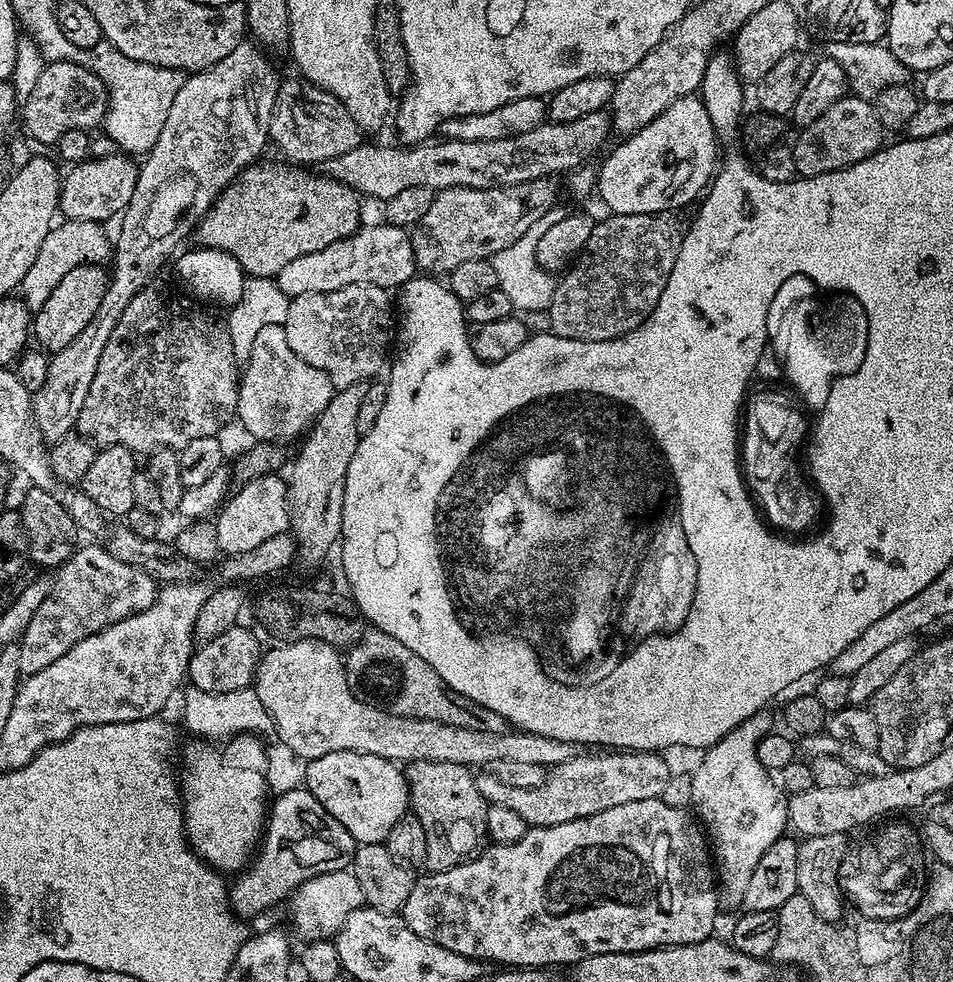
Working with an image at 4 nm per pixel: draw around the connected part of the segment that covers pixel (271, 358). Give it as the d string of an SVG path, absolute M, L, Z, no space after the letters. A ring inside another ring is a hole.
M283 324L258 330L239 377L238 406L235 419L256 442L299 441L326 410L333 394L330 378L308 365L290 348Z

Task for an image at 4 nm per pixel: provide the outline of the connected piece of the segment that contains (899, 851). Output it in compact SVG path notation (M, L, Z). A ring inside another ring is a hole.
M894 822L882 827L878 832L874 833L852 856L851 854L845 855L844 859L839 863L837 867L837 880L840 884L841 893L852 903L854 902L855 906L860 912L860 916L865 919L871 920L897 920L903 916L907 916L908 913L912 912L916 908L918 902L924 896L924 889L927 883L927 871L926 871L926 860L924 864L924 856L926 857L924 851L924 844L919 834L919 831L916 831L908 824L902 822Z

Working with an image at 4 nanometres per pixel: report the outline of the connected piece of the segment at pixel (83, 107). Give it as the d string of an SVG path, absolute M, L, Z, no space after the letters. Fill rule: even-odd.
M54 60L45 63L40 76L35 77L32 93L28 101L22 104L22 124L24 128L40 144L55 145L66 130L99 129L104 123L104 115L108 112L108 91L89 68L75 64L69 60Z

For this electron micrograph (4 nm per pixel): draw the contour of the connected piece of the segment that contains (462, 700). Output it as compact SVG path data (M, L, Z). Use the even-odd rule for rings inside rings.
M379 630L365 631L357 644L343 657L346 678L357 696L402 718L418 718L444 722L446 726L462 726L465 730L482 730L485 734L502 734L510 725L502 714L486 710L465 696L459 696L410 646L402 646L398 638Z

